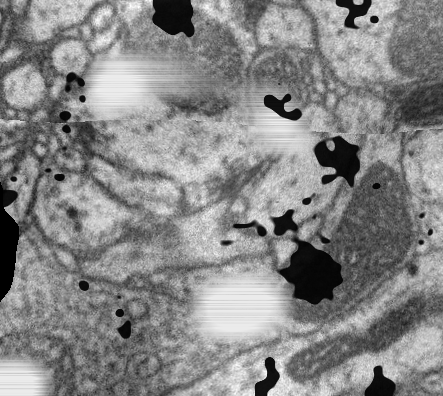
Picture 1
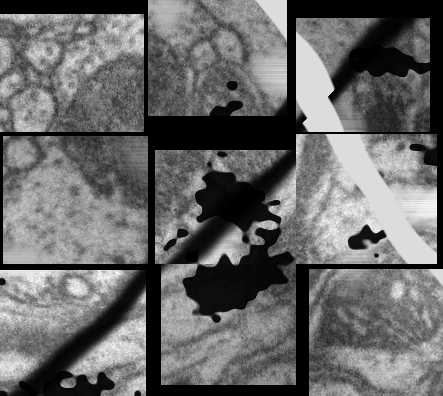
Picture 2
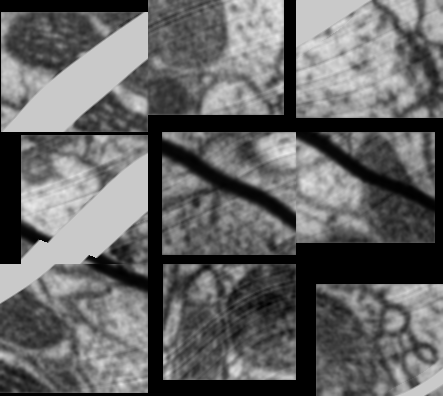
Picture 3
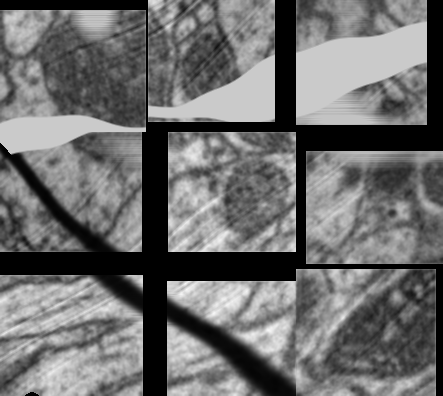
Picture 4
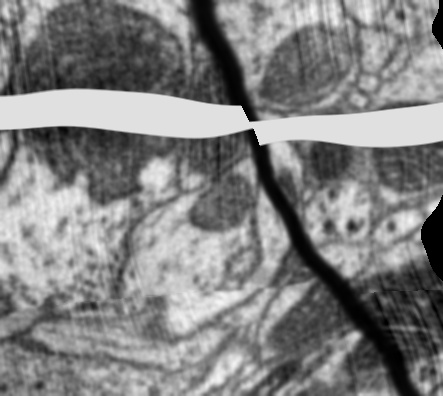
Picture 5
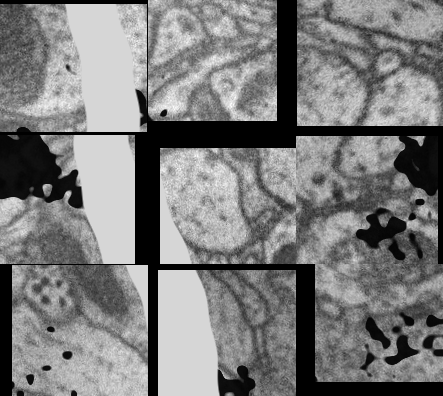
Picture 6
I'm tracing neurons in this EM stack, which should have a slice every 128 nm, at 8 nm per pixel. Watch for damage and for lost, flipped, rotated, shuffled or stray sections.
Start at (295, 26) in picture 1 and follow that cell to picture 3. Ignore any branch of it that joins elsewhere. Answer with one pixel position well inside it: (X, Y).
(203, 288)

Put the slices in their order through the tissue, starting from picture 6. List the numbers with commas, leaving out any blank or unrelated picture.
6, 1, 3, 5, 2, 4

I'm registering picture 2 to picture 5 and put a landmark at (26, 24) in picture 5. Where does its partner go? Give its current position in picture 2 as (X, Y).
(70, 91)

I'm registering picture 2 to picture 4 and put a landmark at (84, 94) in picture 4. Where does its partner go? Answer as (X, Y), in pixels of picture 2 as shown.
(95, 152)

